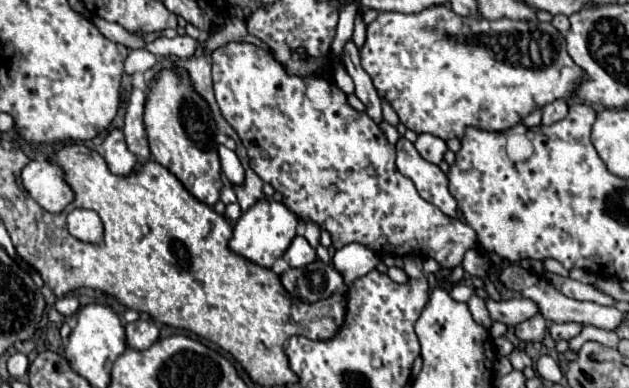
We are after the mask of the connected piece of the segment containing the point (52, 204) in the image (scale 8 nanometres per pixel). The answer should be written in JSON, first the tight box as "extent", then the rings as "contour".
{"extent":[20,159,73,213],"contour":[[[32,159],[20,174],[27,193],[49,213],[61,213],[71,201],[73,191],[63,181],[61,169],[49,159]]]}

